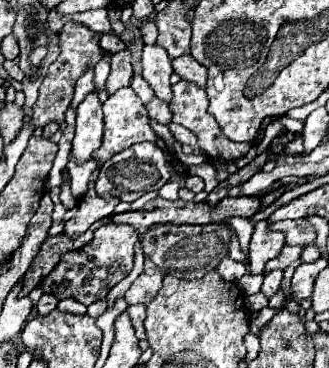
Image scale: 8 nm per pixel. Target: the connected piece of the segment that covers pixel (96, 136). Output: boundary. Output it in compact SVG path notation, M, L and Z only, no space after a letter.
M89 93L77 107L77 129L73 139L73 155L77 163L91 159L91 153L99 149L103 137L103 113L97 93Z

